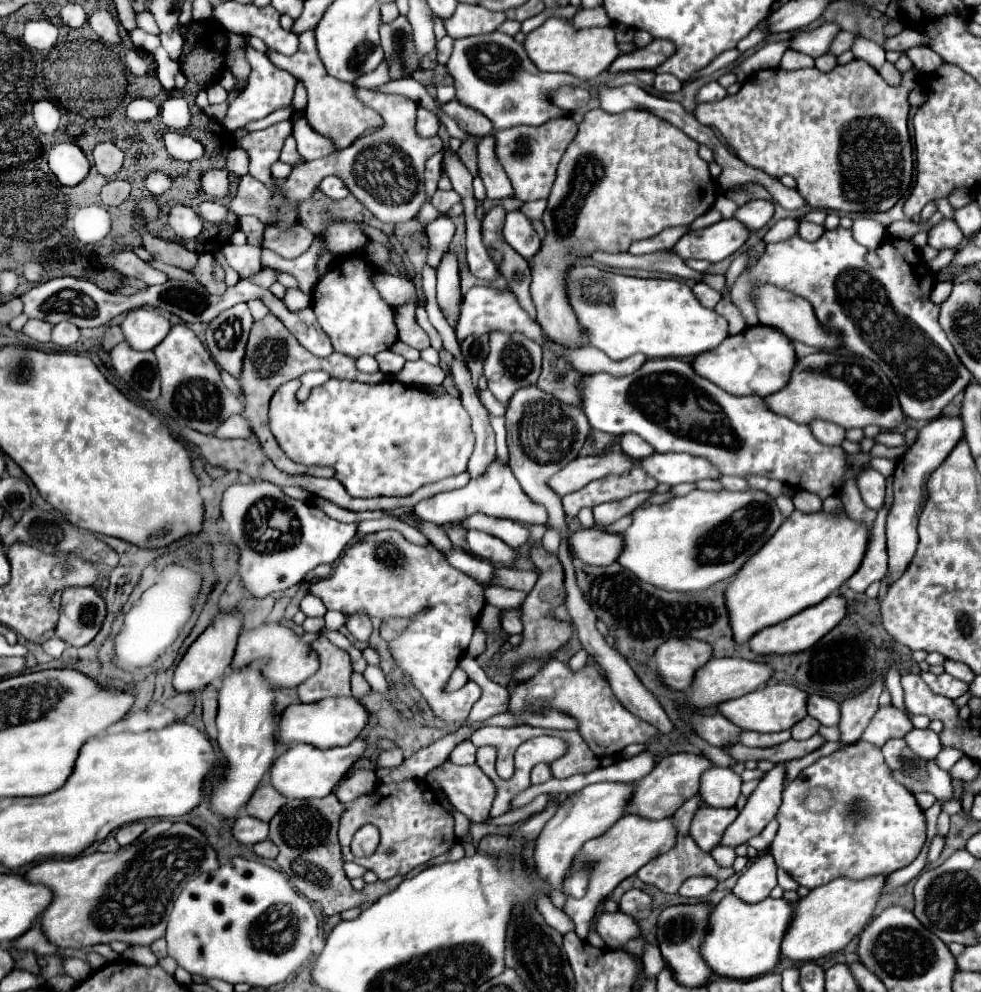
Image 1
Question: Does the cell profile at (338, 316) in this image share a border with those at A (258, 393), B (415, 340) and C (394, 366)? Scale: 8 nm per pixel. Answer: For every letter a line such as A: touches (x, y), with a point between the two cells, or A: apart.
A: touches (344, 354)
B: touches (395, 324)
C: touches (383, 350)

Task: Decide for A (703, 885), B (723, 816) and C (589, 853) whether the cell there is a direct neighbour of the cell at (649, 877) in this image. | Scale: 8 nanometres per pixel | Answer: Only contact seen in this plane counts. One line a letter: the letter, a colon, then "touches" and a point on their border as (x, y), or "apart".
A: touches (695, 876)
B: touches (692, 836)
C: touches (666, 850)

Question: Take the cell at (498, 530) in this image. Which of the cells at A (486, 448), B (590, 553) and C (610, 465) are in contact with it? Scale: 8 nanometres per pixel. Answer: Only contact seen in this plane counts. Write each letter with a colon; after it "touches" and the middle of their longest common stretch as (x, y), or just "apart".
A: apart
B: apart
C: apart

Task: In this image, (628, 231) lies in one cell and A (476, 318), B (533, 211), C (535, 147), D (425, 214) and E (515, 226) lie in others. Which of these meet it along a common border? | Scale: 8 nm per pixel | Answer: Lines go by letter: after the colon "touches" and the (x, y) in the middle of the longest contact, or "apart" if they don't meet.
A: touches (539, 326)
B: touches (544, 210)
C: touches (560, 160)
D: apart
E: touches (536, 252)

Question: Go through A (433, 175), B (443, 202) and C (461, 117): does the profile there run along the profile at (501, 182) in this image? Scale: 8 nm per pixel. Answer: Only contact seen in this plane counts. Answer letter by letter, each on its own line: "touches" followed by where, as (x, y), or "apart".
A: apart
B: apart
C: touches (484, 137)

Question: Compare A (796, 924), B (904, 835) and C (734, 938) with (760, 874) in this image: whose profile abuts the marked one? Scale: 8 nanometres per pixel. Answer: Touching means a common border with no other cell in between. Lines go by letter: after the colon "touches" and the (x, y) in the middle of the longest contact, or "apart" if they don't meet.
A: apart
B: touches (773, 858)
C: touches (748, 902)

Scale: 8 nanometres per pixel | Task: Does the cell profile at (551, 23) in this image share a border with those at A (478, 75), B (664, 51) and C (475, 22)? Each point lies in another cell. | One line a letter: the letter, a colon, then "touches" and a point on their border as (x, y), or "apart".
A: touches (552, 71)
B: touches (613, 61)
C: apart

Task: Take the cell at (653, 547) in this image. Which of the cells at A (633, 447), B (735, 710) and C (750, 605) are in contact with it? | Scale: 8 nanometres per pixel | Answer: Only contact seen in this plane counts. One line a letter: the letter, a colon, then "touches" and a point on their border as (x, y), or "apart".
A: apart
B: apart
C: touches (757, 551)

